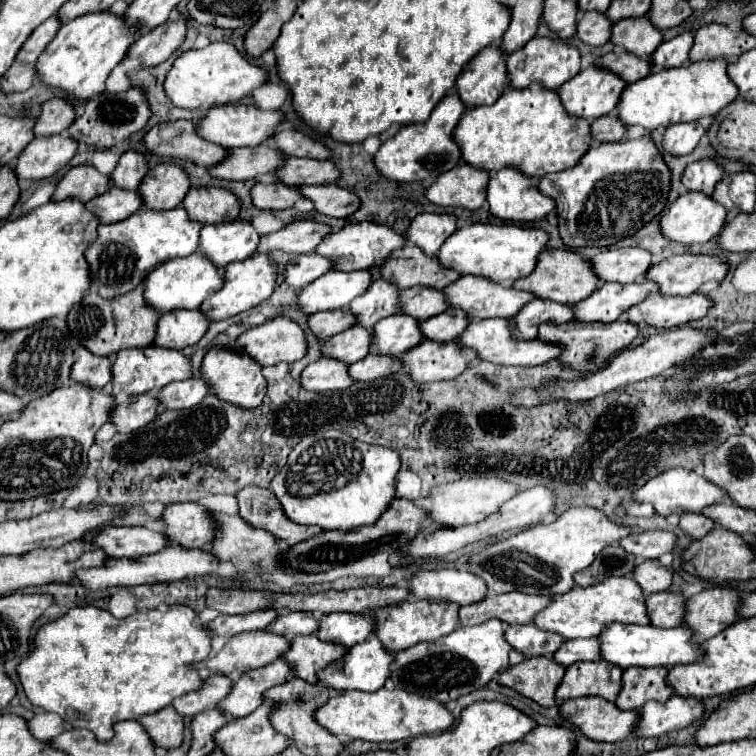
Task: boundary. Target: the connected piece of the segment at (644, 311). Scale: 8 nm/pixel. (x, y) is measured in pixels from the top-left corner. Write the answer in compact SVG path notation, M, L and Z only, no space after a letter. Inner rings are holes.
M699 291L687 297L649 295L643 303L627 311L627 319L637 325L645 323L655 329L673 329L705 317L713 305L713 299Z

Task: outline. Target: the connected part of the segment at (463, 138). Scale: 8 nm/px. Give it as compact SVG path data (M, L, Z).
M533 83L525 89L509 87L493 105L467 109L455 129L455 139L469 165L493 173L503 167L517 167L533 179L577 165L593 143L591 123L569 115L557 91L541 83Z

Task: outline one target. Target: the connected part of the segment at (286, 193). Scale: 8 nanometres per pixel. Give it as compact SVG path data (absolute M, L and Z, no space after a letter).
M271 181L271 183L257 183L251 189L253 205L257 209L289 209L297 199L301 199L299 187L297 185L285 185L281 181Z

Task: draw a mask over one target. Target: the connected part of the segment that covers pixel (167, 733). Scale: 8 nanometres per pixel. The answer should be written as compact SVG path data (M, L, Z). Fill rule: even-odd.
M165 707L157 713L143 715L137 721L145 727L149 739L157 747L173 749L179 747L183 741L183 717L173 707Z

